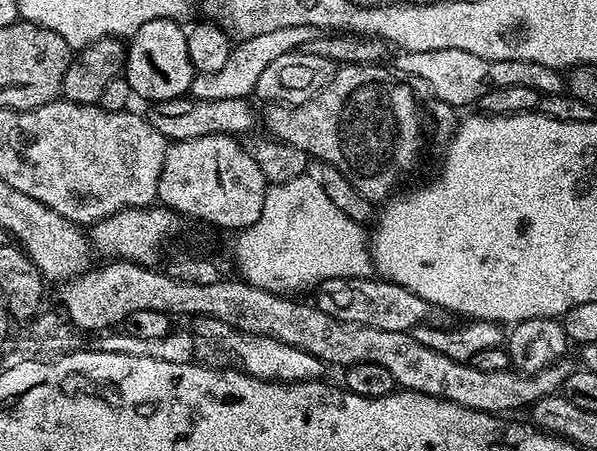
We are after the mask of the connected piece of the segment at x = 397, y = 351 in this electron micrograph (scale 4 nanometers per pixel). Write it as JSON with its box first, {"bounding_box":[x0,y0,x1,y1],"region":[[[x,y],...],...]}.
{"bounding_box":[59,261,570,413],"region":[[[108,261],[103,265],[105,267],[100,267],[97,271],[89,269],[83,275],[76,275],[59,288],[59,291],[61,290],[60,303],[64,306],[63,314],[75,328],[84,333],[86,331],[107,332],[109,329],[123,324],[124,318],[130,313],[138,313],[138,309],[150,309],[169,317],[205,315],[230,325],[236,331],[245,331],[248,335],[269,335],[286,345],[294,345],[298,349],[318,357],[325,365],[340,363],[341,368],[349,367],[352,363],[382,365],[382,369],[389,371],[390,377],[394,377],[396,384],[405,391],[433,395],[475,411],[489,413],[516,413],[512,411],[518,410],[519,407],[531,408],[532,404],[538,402],[543,395],[557,394],[563,388],[564,379],[570,370],[569,364],[566,365],[566,362],[560,361],[553,366],[542,368],[536,374],[521,374],[515,369],[498,373],[482,373],[482,369],[474,369],[468,363],[459,363],[442,353],[434,353],[434,349],[426,349],[426,345],[422,345],[422,341],[418,341],[407,331],[390,333],[386,329],[370,329],[369,327],[359,327],[353,323],[343,323],[334,317],[326,317],[326,313],[322,313],[322,309],[318,309],[311,302],[295,303],[292,300],[295,298],[255,287],[239,277],[233,277],[233,279],[222,277],[218,281],[214,281],[214,285],[190,285],[186,281],[174,281],[169,275],[165,275],[163,270],[153,269],[143,263]]]}

